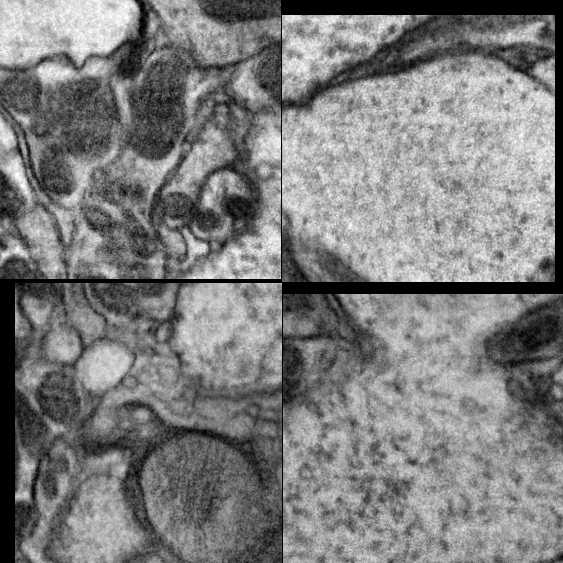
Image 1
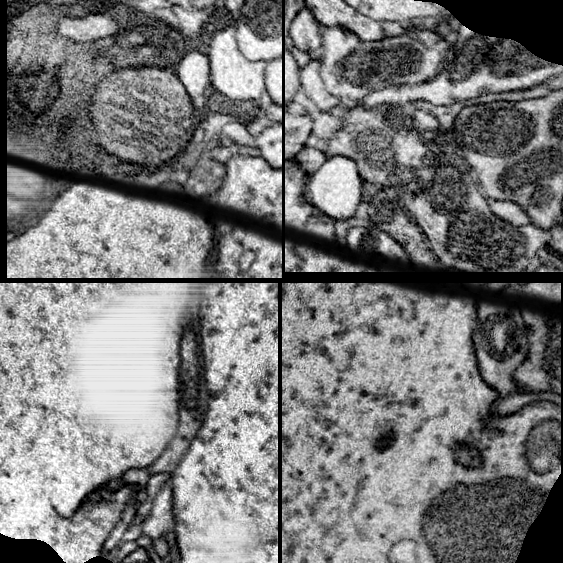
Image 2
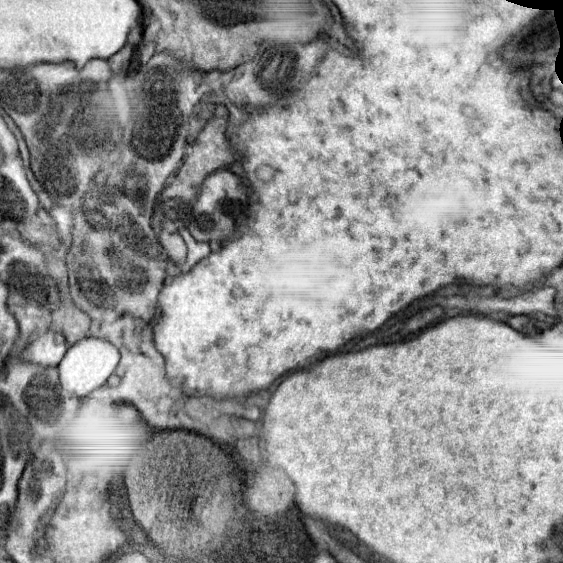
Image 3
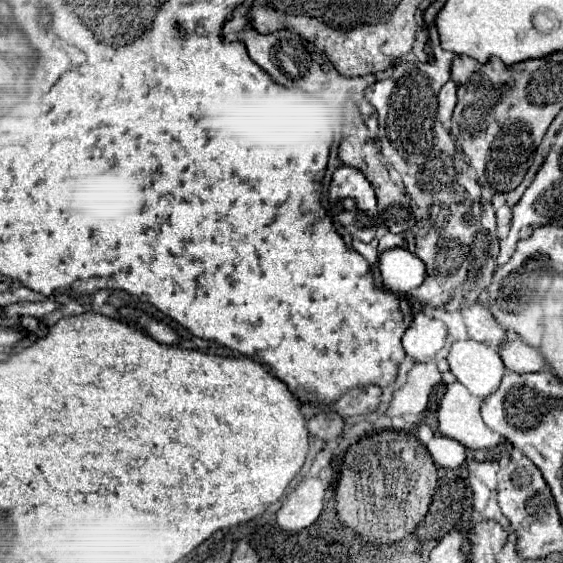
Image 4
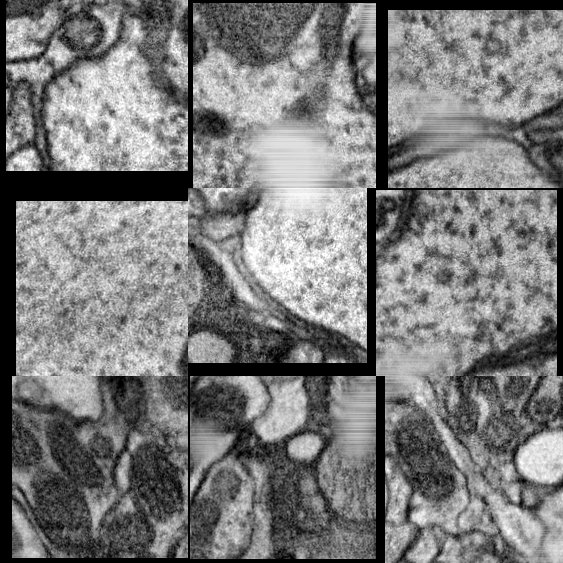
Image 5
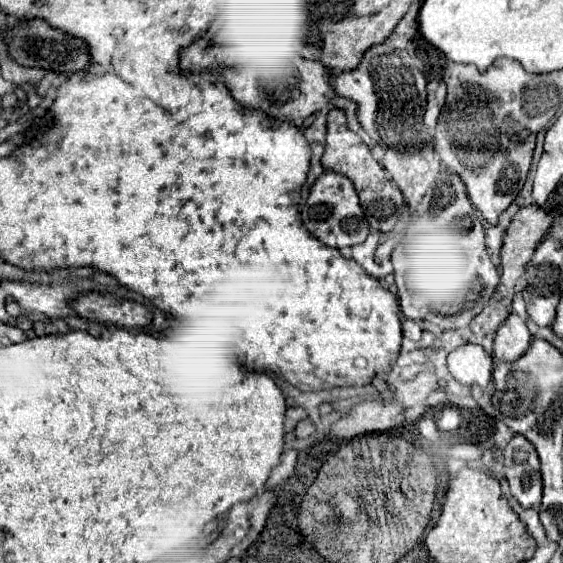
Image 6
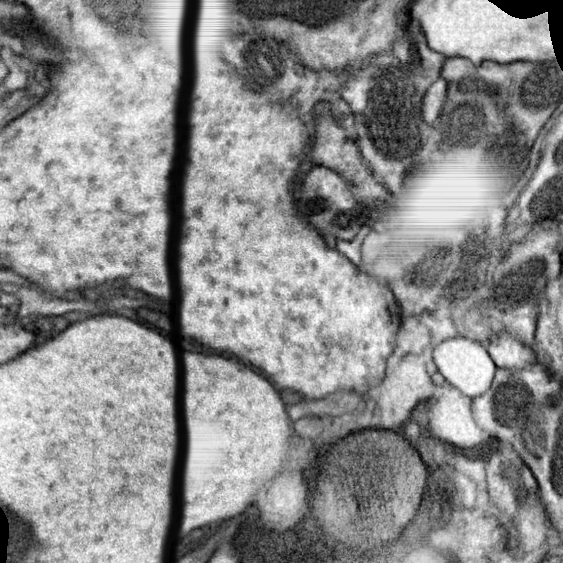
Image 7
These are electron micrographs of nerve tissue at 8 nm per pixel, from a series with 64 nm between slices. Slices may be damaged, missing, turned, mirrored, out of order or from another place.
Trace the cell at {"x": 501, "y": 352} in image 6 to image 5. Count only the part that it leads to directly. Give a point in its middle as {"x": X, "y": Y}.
{"x": 423, "y": 553}

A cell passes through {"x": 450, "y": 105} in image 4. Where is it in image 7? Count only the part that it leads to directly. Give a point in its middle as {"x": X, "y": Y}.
{"x": 436, "y": 91}

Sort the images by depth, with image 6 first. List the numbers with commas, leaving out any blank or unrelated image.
6, 1, 3, 7, 4, 2, 5

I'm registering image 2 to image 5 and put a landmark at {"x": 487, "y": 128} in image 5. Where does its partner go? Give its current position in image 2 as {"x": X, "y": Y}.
{"x": 181, "y": 440}

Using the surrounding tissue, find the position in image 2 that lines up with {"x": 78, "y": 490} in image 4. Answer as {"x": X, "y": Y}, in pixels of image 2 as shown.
{"x": 9, "y": 374}

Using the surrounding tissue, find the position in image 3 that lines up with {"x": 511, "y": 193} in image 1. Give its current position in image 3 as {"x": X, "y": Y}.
{"x": 520, "y": 460}

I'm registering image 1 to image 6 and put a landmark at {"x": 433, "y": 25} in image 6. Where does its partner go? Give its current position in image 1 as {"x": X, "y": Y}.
{"x": 128, "y": 22}

